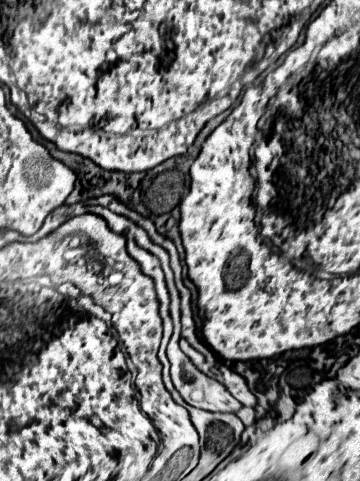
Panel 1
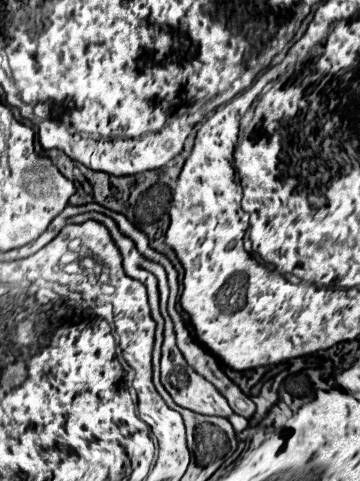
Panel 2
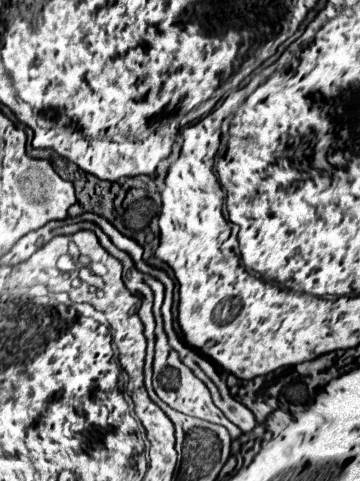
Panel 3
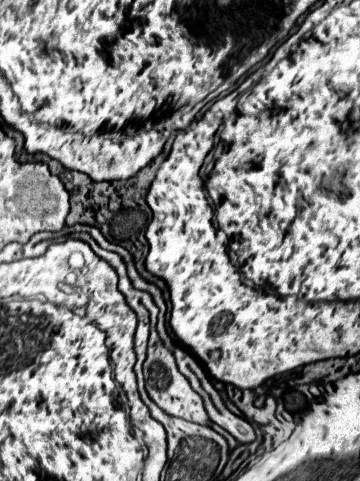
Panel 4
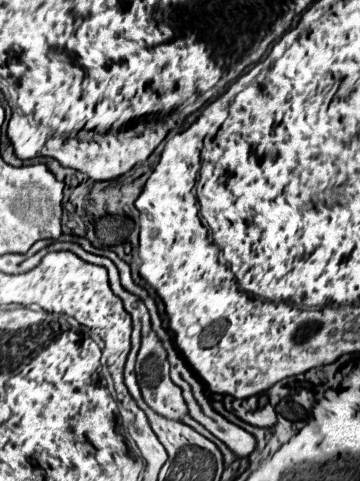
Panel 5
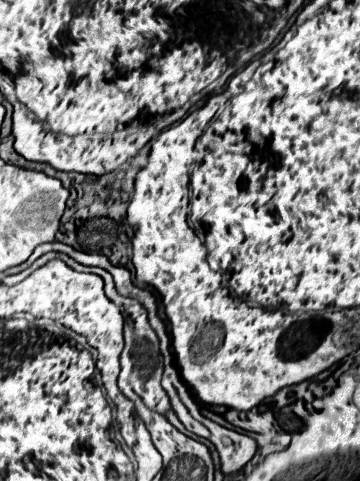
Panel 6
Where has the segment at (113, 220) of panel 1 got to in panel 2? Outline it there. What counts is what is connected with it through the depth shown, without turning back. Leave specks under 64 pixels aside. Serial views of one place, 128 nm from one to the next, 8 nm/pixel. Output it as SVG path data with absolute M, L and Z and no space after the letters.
M110 210L110 214L108 214L108 216L112 216L112 220L116 220L116 226L120 228L120 232L124 232L124 236L128 236L128 238L134 242L136 250L138 250L144 258L148 258L148 260L154 260L154 262L156 262L156 258L154 258L154 256L158 256L158 252L150 248L146 234L142 234L140 230L136 230L136 228L134 228L134 226L132 226L132 224L122 216L122 214L118 214L118 212L112 212L112 210Z

